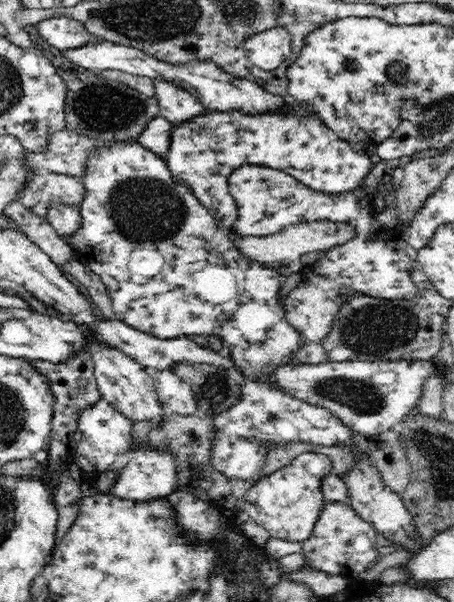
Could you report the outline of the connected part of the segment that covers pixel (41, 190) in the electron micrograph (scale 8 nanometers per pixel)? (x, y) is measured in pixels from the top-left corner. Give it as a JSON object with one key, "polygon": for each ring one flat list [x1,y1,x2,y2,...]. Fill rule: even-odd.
{"polygon":[[39,172,31,188,20,198,22,205,32,214,49,222,51,208,65,205,74,209,83,206,88,188,83,179,67,175]]}

